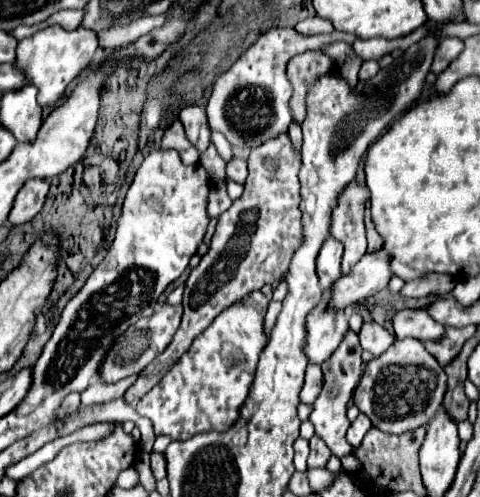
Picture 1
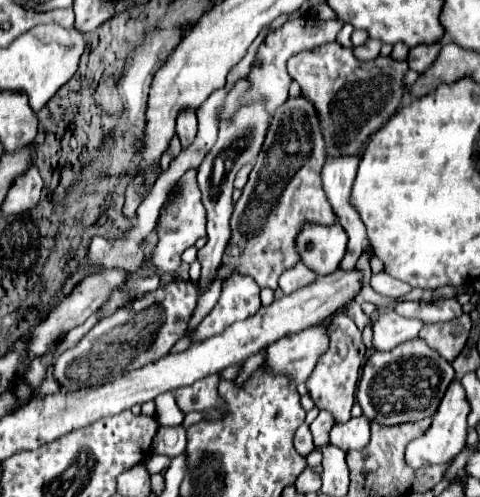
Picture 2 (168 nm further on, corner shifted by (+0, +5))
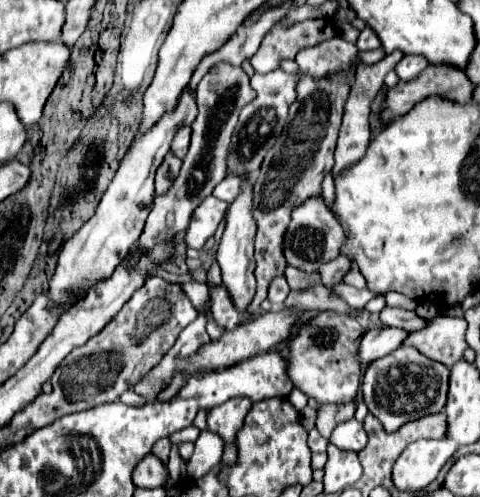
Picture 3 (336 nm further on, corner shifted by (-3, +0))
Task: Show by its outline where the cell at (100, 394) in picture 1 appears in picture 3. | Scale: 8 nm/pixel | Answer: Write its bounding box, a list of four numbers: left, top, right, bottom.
[211,286,241,330]

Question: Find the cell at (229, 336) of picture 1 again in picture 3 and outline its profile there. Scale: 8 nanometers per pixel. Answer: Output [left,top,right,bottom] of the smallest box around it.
[217,182,255,314]

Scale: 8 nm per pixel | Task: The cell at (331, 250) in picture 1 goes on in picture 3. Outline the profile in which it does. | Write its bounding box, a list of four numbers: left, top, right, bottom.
[285,198,347,272]

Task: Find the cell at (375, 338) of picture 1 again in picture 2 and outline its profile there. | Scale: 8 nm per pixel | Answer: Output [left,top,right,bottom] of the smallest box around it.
[346,303,370,329]

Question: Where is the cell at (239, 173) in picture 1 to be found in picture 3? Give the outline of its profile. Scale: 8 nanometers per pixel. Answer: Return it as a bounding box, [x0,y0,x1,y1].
[213,176,247,204]

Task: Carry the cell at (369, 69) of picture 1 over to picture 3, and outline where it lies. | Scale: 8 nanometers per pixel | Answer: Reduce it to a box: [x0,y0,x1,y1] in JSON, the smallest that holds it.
[357,26,381,52]

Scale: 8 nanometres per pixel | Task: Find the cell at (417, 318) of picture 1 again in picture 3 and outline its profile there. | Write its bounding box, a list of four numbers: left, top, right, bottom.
[361,326,409,364]

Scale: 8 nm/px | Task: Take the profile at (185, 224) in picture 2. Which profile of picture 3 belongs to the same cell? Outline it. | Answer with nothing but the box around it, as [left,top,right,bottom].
[185,196,227,250]

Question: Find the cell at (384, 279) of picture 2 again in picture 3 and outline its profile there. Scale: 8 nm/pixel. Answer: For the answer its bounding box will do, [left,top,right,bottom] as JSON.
[333,284,375,308]

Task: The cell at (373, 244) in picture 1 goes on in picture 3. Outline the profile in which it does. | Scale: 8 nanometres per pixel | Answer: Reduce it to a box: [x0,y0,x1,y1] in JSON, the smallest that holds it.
[343,266,367,288]

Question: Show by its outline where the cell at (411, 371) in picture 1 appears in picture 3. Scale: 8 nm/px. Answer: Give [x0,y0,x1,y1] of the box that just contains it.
[361,346,449,430]

